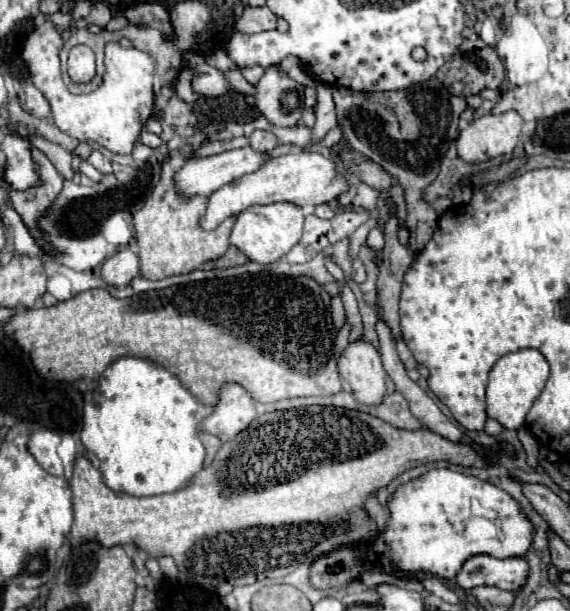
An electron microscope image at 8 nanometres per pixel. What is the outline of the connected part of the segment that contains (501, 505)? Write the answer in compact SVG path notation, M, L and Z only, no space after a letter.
M449 468L431 470L415 482L411 480L403 484L389 500L389 510L389 528L371 542L373 548L369 546L363 558L359 558L357 550L349 548L345 552L337 550L329 556L321 556L311 564L311 582L315 588L345 586L359 578L363 570L423 570L449 578L455 576L461 564L475 554L491 554L495 558L525 556L535 536L533 522L509 492Z

